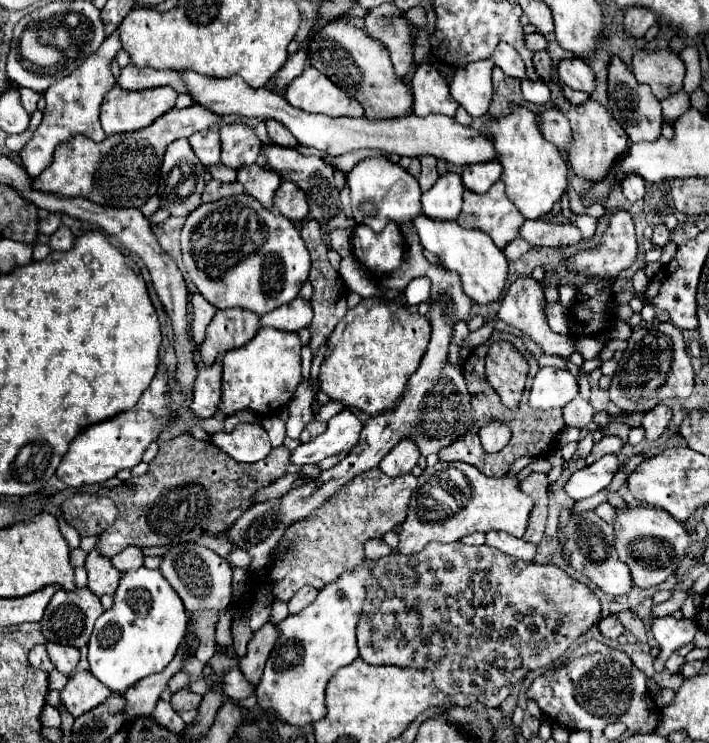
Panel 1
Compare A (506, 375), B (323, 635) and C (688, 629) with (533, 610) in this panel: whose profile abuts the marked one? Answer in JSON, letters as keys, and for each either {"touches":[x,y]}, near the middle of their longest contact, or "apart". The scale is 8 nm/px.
{"A":"apart","B":{"touches":[362,610]},"C":"apart"}

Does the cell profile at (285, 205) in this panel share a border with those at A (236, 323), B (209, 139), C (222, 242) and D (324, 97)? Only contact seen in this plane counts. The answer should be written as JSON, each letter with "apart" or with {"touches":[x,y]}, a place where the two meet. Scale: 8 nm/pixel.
{"A":"apart","B":"apart","C":{"touches":[284,216]},"D":"apart"}

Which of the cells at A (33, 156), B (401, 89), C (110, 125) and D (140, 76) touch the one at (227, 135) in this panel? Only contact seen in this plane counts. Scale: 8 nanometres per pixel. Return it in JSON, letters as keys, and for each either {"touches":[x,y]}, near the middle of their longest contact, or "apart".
{"A":"apart","B":"apart","C":"apart","D":"apart"}

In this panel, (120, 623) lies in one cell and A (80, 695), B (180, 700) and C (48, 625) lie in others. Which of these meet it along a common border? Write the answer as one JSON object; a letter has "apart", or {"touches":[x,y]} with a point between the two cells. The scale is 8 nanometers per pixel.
{"A":{"touches":[100,680]},"B":"apart","C":{"touches":[93,627]}}

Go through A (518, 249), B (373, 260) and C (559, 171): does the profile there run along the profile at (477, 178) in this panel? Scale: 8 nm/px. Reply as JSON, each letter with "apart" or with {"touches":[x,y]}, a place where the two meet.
{"A":"apart","B":"apart","C":{"touches":[501,167]}}

